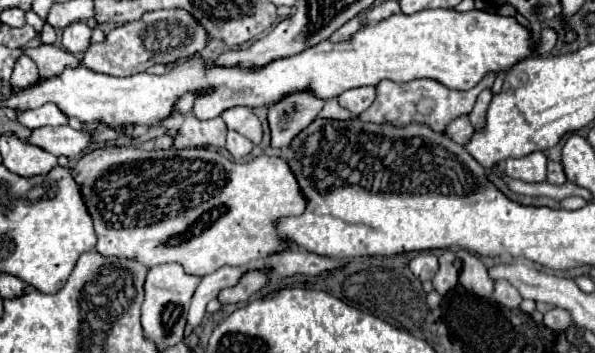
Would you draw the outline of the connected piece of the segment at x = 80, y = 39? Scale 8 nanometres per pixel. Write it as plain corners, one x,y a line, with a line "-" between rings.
73,22
63,30
63,46
71,54
81,54
89,48
89,38
91,38
91,28
83,22

